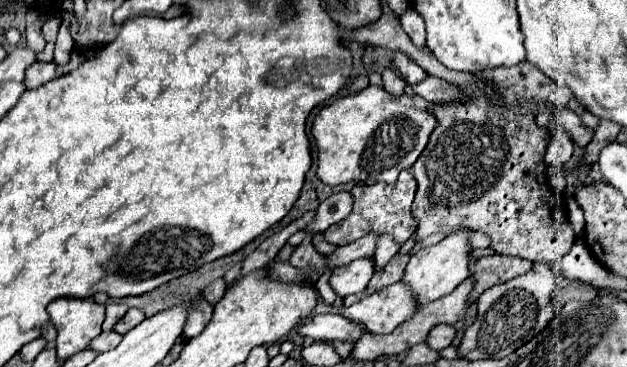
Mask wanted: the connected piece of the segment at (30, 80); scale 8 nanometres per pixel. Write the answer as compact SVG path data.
M39 62L31 64L29 72L25 72L25 88L33 90L33 88L39 88L41 84L53 80L55 68L57 68L55 62L51 62L51 64L39 64Z

